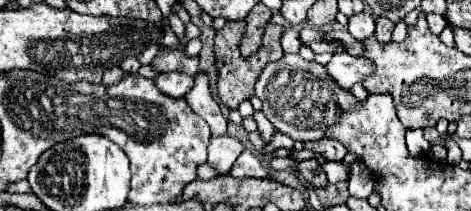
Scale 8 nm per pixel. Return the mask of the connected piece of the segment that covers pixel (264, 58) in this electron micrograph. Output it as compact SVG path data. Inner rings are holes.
M228 21L224 25L224 29L220 29L216 33L216 45L214 45L214 57L216 57L216 71L218 71L218 97L220 101L228 107L228 109L236 109L240 101L248 99L254 93L254 83L260 77L262 69L272 63L278 61L284 51L280 47L280 35L282 35L282 27L276 23L270 23L264 31L264 39L262 39L262 47L256 55L252 55L250 59L242 59L240 57L240 39L244 35L244 21Z

